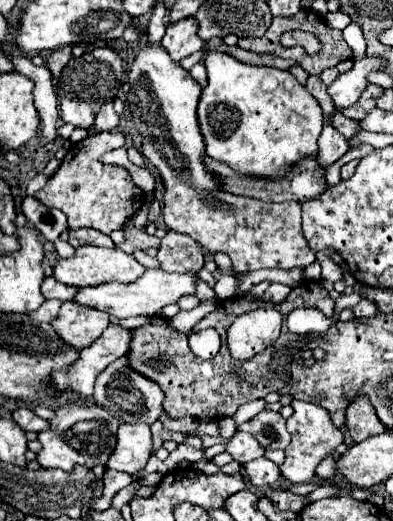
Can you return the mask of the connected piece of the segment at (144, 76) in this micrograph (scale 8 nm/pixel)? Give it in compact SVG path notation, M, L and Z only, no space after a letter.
M128 27L124 31L124 39L136 51L136 59L130 67L130 91L128 103L132 111L134 125L142 135L142 155L148 159L152 167L156 167L164 181L164 223L170 231L190 235L198 245L202 245L210 253L226 253L232 259L236 273L248 273L254 269L304 269L316 261L314 251L308 247L306 239L302 237L300 225L300 209L296 209L296 201L284 203L264 203L260 199L244 197L228 193L222 183L208 173L204 165L204 137L200 137L200 127L196 123L196 105L200 101L202 87L190 77L186 69L182 69L176 61L170 59L168 51L162 45L148 47L140 43L138 31Z

